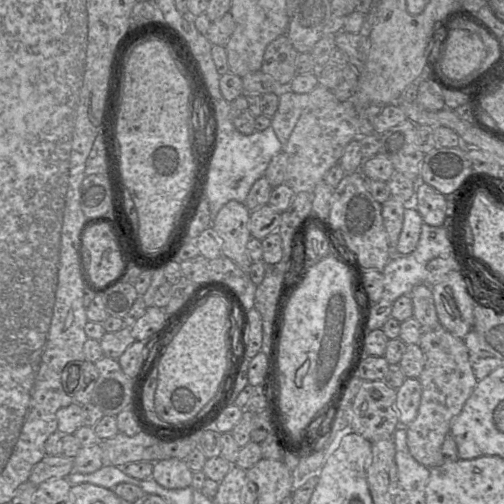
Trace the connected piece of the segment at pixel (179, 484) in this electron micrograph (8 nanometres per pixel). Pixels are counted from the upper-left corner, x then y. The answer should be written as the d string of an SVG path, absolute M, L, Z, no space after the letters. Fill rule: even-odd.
M170 458L153 463L152 478L167 489L181 489L191 485L193 472L186 462Z

